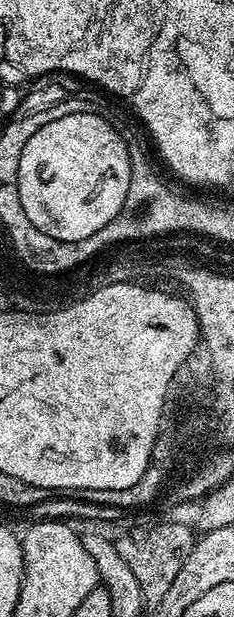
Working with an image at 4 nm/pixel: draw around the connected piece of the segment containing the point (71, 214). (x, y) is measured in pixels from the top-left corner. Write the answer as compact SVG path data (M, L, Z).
M101 113L78 114L61 117L33 133L20 155L17 190L24 213L40 232L71 244L93 234L101 235L113 218L117 219L122 207L124 186L128 182L128 169L132 150L126 147L122 134Z

